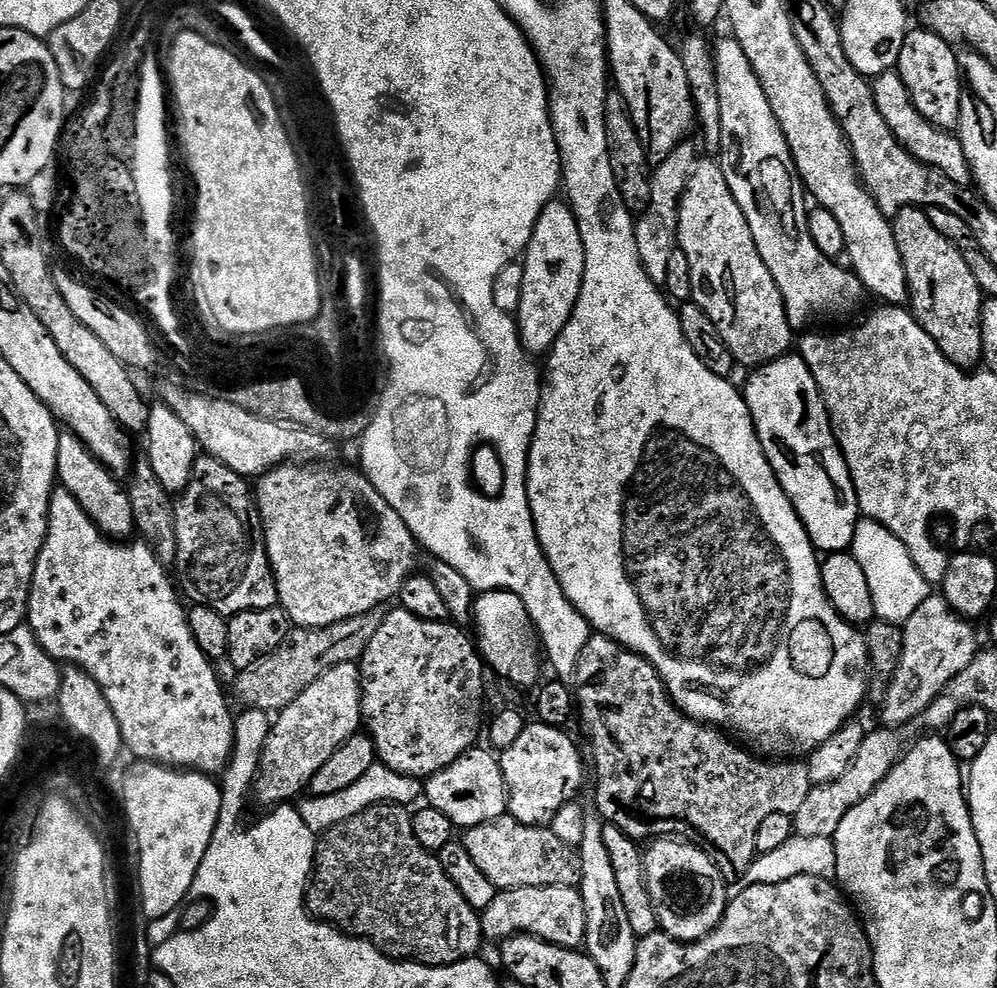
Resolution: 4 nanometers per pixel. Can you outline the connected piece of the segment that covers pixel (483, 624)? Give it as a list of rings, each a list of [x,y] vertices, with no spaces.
[[[506,591],[479,593],[473,604],[472,624],[476,626],[476,632],[474,631],[474,634],[476,637],[477,651],[480,653],[485,665],[491,671],[493,669],[498,675],[509,678],[512,683],[520,686],[533,685],[535,687],[541,681],[540,660],[542,664],[542,656],[538,634],[532,624],[529,612],[526,610],[525,603],[522,602],[522,598],[513,592]]]

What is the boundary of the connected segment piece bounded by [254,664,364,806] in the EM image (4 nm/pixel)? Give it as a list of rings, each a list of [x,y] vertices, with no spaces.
[[[343,664],[326,670],[322,678],[302,690],[290,706],[282,709],[272,720],[272,729],[260,755],[260,770],[254,781],[254,800],[256,796],[258,803],[267,806],[284,806],[292,799],[295,801],[309,787],[318,770],[329,762],[330,756],[361,731],[363,693],[359,667]]]

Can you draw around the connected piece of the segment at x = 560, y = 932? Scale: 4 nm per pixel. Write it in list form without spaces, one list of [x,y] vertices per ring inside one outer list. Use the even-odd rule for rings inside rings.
[[[579,887],[505,888],[497,891],[494,902],[482,909],[480,925],[484,931],[484,939],[488,942],[503,942],[511,936],[523,934],[576,950],[583,945],[586,934],[586,906],[580,897]]]

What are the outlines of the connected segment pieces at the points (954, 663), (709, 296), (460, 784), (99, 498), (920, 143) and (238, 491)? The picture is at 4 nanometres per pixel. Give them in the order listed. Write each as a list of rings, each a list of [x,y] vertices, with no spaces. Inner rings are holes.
[[[969,621],[954,624],[907,624],[904,631],[900,661],[889,679],[887,694],[883,699],[881,723],[900,728],[902,724],[921,717],[930,702],[966,668],[976,656],[979,646],[974,636],[975,628]]]
[[[701,159],[697,163],[682,194],[678,214],[678,247],[690,261],[692,300],[708,315],[710,322],[718,326],[718,334],[722,334],[722,342],[726,342],[737,365],[763,366],[772,360],[779,360],[791,349],[788,348],[791,344],[793,347],[794,329],[792,323],[788,321],[782,294],[766,262],[762,262],[762,254],[758,254],[758,246],[754,242],[754,234],[750,234],[746,214],[742,214],[742,206],[738,206],[715,159]]]
[[[473,746],[465,756],[427,777],[423,785],[422,796],[427,807],[442,810],[442,814],[446,814],[446,818],[460,830],[490,822],[508,812],[508,787],[499,759],[487,747],[480,747]]]
[[[64,430],[58,442],[58,458],[56,459],[56,479],[59,487],[65,488],[82,506],[84,513],[98,526],[105,536],[124,542],[128,535],[136,532],[134,522],[134,506],[130,506],[127,487],[112,472],[90,454],[90,450],[73,432]]]
[[[899,71],[884,72],[871,81],[874,106],[878,106],[878,114],[882,114],[882,122],[890,126],[890,134],[909,152],[918,162],[922,162],[927,168],[938,170],[963,188],[972,188],[972,171],[966,162],[966,154],[962,150],[962,142],[959,135],[951,131],[935,128],[914,106],[906,86],[902,82]]]
[[[197,455],[192,481],[179,493],[174,507],[178,534],[174,576],[179,591],[187,599],[189,596],[193,605],[205,604],[229,618],[239,612],[257,612],[277,607],[276,579],[272,576],[268,548],[264,545],[264,525],[260,523],[260,509],[256,507],[253,485],[245,477],[239,476],[230,470],[230,466],[218,462],[210,455]]]

